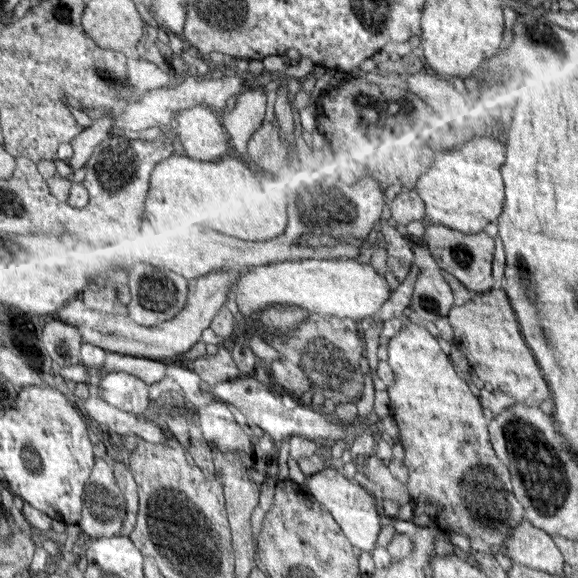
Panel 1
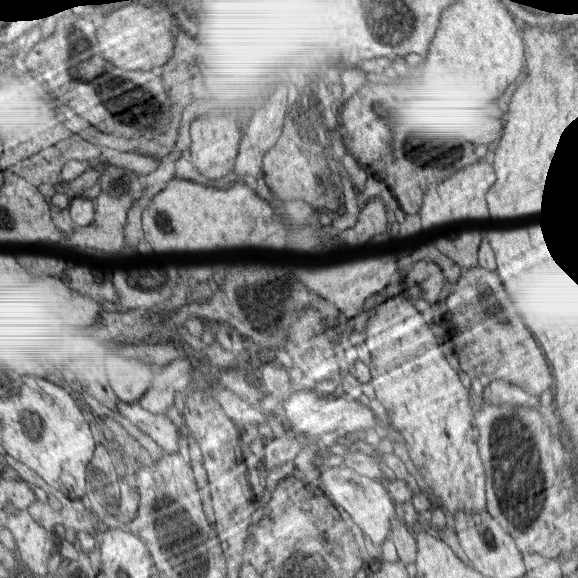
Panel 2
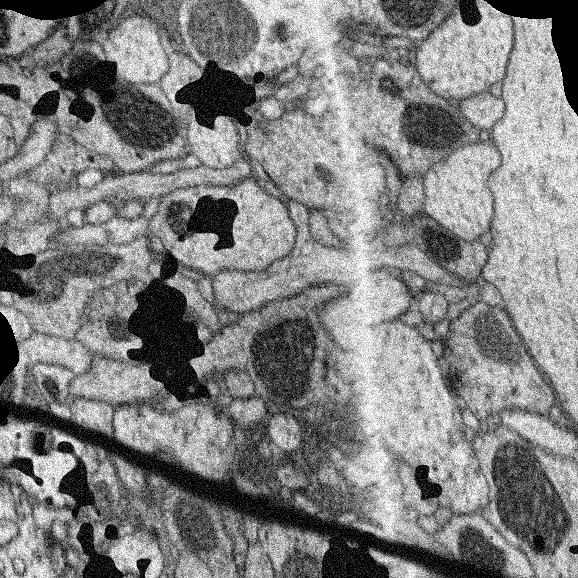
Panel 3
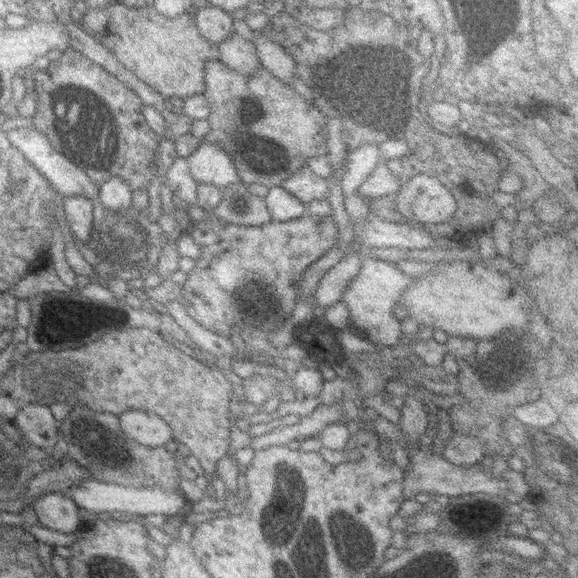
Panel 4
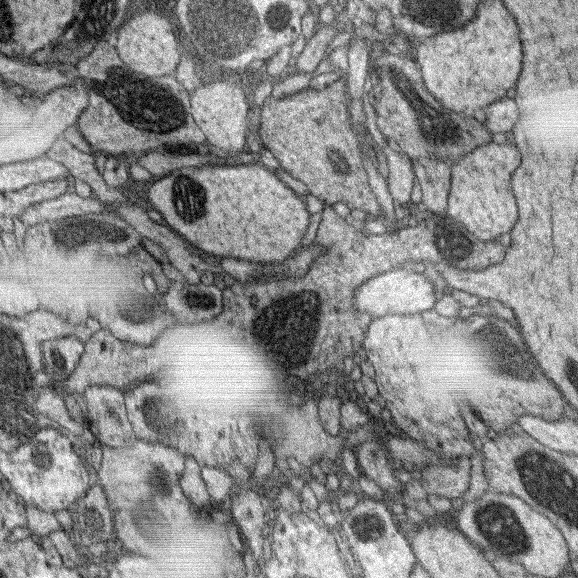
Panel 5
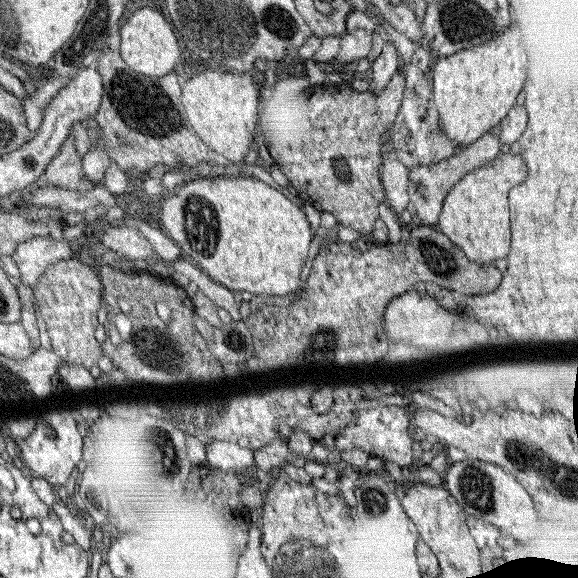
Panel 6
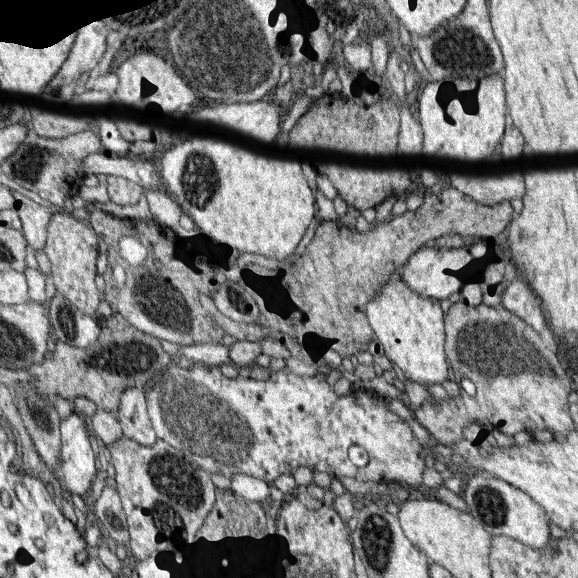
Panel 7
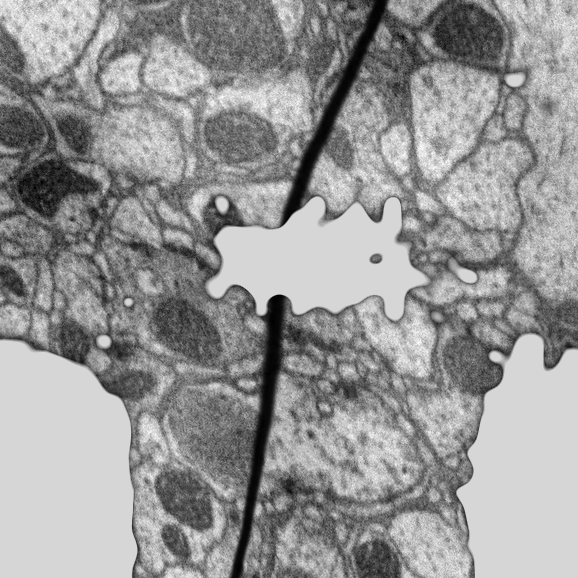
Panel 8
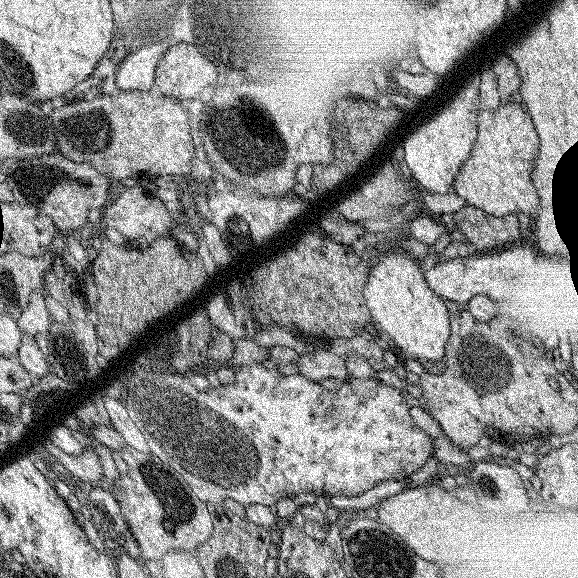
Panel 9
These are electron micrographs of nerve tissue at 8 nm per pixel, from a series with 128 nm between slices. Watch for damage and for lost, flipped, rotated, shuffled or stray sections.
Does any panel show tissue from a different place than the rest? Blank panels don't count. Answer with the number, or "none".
4

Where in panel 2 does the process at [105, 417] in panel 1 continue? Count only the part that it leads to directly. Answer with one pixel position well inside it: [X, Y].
[162, 430]

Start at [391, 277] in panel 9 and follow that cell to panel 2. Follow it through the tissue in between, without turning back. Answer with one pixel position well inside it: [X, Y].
[424, 404]

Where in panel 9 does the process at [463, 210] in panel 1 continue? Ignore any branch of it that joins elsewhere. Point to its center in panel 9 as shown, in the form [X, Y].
[498, 177]

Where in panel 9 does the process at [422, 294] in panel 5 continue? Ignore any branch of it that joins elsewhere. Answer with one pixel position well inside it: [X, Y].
[509, 275]

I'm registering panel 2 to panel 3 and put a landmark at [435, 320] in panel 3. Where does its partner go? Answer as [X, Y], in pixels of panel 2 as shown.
[438, 292]

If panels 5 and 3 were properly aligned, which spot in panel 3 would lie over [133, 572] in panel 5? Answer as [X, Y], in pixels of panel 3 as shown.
[140, 551]

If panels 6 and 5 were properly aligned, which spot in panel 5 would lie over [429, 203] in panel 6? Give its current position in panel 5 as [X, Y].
[442, 191]

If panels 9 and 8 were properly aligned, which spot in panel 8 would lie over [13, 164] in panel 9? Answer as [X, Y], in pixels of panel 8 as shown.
[19, 171]

